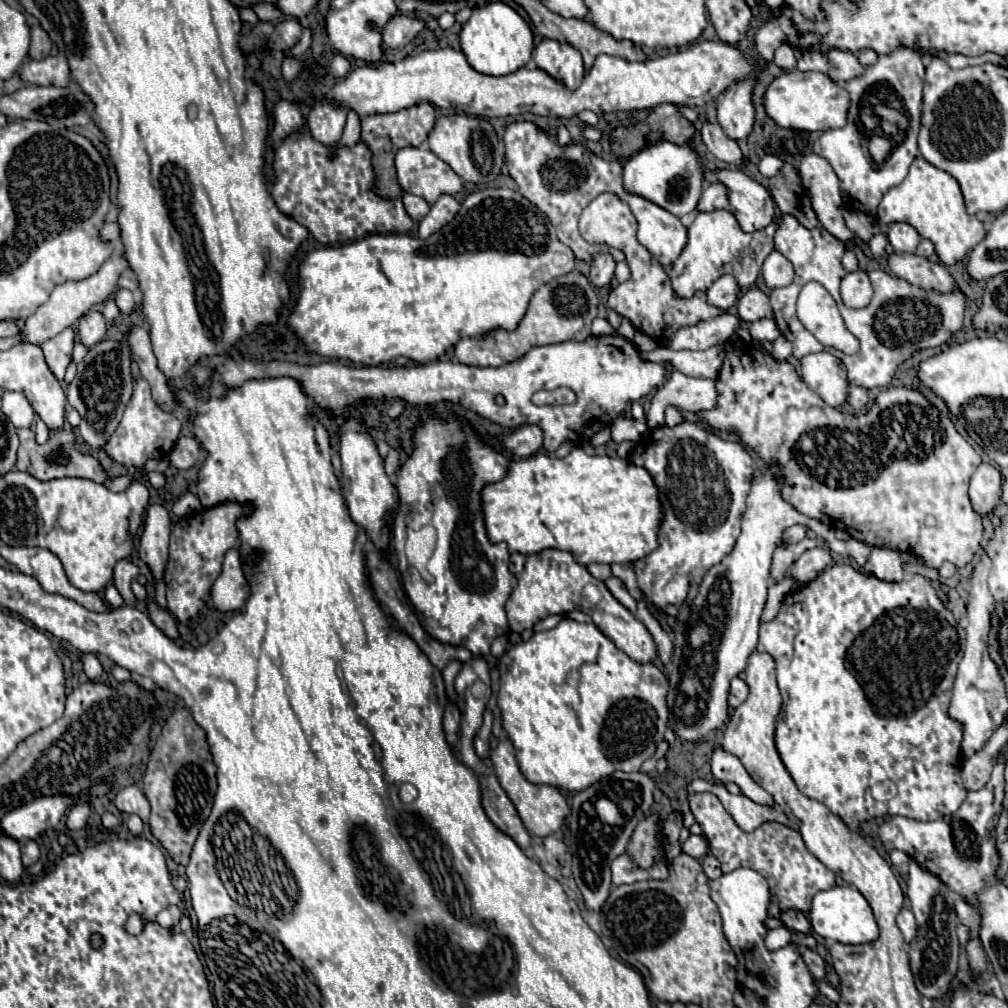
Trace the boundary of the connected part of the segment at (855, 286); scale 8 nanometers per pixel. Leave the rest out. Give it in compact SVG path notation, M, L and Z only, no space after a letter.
M853 271L847 273L841 281L841 299L851 309L867 307L873 297L873 287L865 271Z

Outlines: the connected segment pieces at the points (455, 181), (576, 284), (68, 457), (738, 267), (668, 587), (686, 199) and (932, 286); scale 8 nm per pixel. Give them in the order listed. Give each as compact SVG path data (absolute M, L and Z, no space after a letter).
M403 147L395 155L397 183L405 193L423 197L429 205L443 193L461 191L461 177L427 147Z
M571 271L569 275L561 275L541 285L533 293L529 301L529 309L515 331L493 329L481 337L459 339L455 343L455 357L465 365L499 367L525 355L533 345L561 343L561 341L571 341L571 339L583 341L591 335L591 321L597 317L597 305L599 305L597 295L591 289L587 277L579 271Z
M17 429L19 435L19 449L17 449L17 463L15 467L23 473L29 473L31 477L39 479L39 481L51 481L51 479L59 479L59 477L83 477L83 479L91 479L97 483L107 485L111 491L125 491L129 487L129 477L115 477L109 479L105 469L101 467L101 463L93 457L93 455L85 455L81 451L77 451L75 447L75 435L69 429L61 429L49 435L49 441L45 445L37 445L35 443L35 435L31 429Z
M729 211L699 213L695 217L693 225L687 229L687 233L689 233L687 247L683 249L679 259L673 263L671 273L669 273L675 295L683 297L683 299L691 299L693 293L705 291L717 277L723 275L723 267L725 267L725 273L731 273L739 281L741 291L747 291L753 285L753 281L757 279L763 259L773 251L775 229L777 229L777 223L771 223L769 227L765 227L761 231L745 233Z
M683 421L673 429L665 425L649 431L649 435L637 443L631 455L631 463L649 471L661 499L663 519L657 535L659 547L647 557L629 563L629 567L635 571L637 587L643 591L645 599L661 613L667 605L679 607L689 593L689 585L699 585L705 573L733 549L733 543L739 535L741 517L745 513L745 497L753 481L753 459L743 449L743 445L723 441L699 423Z
M661 141L627 159L623 169L623 187L633 195L645 197L647 201L663 207L675 217L683 217L695 211L695 205L701 197L703 167L697 161L697 153L689 145L673 145L669 141Z
M893 253L893 255L889 255L887 265L897 277L901 277L925 291L953 293L957 289L957 281L953 279L953 275L949 273L949 269L945 265L933 263L915 253Z

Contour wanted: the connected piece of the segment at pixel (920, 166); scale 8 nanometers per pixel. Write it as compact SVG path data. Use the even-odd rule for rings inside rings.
M915 157L903 183L891 187L883 195L877 209L877 219L885 225L891 225L895 221L905 221L913 225L921 237L933 241L935 251L945 265L961 261L985 237L983 223L977 217L967 215L965 211L959 183L949 173L933 167L923 157Z

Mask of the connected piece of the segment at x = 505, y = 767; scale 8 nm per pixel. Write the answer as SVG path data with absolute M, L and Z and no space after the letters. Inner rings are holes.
M509 739L499 741L499 745L495 747L495 751L491 755L491 761L493 761L493 767L495 767L495 773L497 773L497 779L499 779L501 787L505 789L505 793L509 795L509 799L517 807L527 831L531 835L539 835L539 837L553 835L563 825L563 821L567 817L567 811L569 811L569 805L567 805L565 797L551 785L535 785L535 783L529 783L523 777L523 773L519 771L519 765L515 761L515 749L513 749Z

